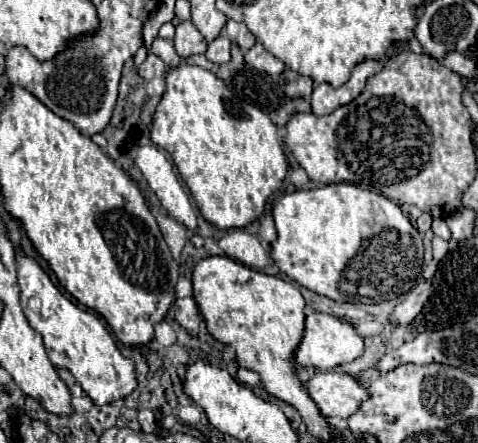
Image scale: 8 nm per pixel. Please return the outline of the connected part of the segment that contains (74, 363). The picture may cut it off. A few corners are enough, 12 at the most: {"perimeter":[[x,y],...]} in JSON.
{"perimeter":[[17,255],[29,325],[51,363],[69,369],[95,405],[137,389],[97,315],[61,295]]}

